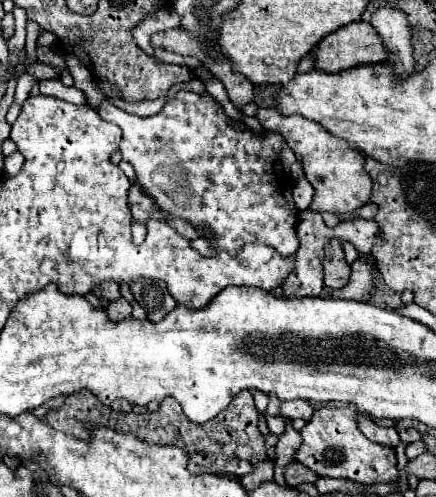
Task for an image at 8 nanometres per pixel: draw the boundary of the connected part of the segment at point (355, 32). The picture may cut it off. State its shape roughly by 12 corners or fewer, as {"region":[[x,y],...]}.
{"region":[[366,21],[330,33],[310,53],[314,69],[340,73],[384,63]]}

